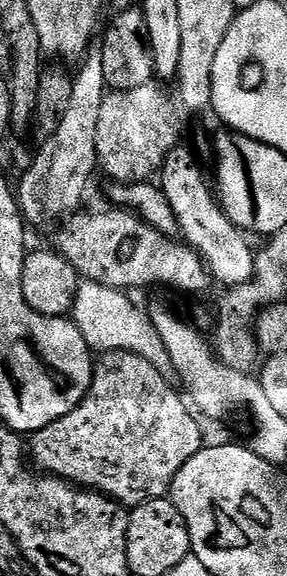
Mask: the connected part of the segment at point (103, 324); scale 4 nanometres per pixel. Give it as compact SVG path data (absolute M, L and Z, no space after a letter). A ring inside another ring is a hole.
M80 281L79 291L75 297L73 321L81 336L85 336L85 344L92 352L124 350L136 354L149 360L149 364L153 364L153 368L157 368L157 372L164 376L174 375L173 363L169 360L169 354L151 319L126 297L130 298L124 291L114 290L96 282Z

